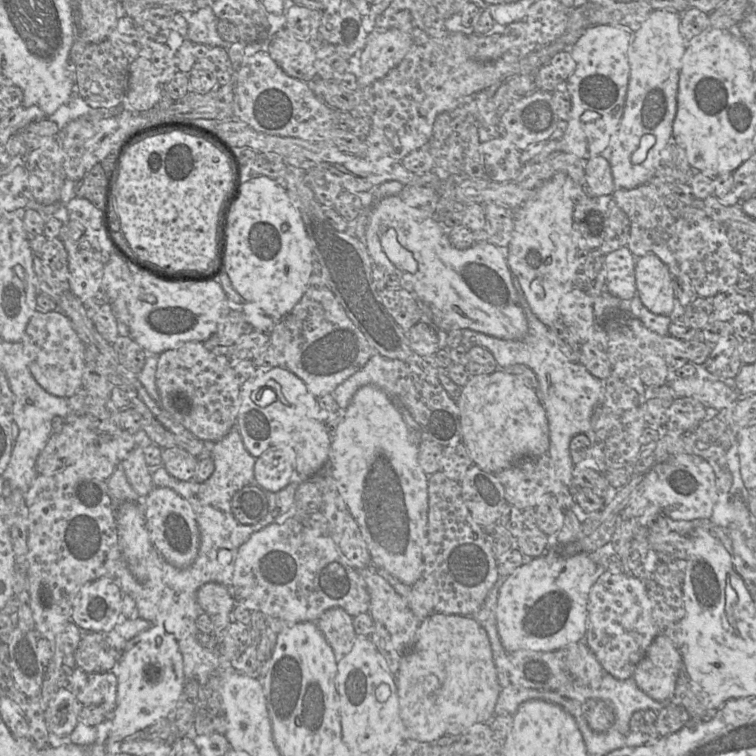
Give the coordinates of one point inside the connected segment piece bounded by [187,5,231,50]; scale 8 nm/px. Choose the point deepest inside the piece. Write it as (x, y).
(202, 24)

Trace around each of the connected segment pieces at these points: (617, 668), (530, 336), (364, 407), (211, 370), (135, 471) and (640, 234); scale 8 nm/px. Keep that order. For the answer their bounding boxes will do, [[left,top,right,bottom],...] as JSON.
[[585,571,658,679],[461,292,604,510],[327,385,428,584],[156,342,240,440],[121,445,154,498],[612,184,741,308]]

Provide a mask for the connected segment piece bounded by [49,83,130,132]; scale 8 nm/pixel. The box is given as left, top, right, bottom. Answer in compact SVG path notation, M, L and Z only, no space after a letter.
M75 83L75 91L68 103L60 106L49 119L57 124L60 132L69 122L81 116L117 116L125 109L130 109L126 106L126 101L116 108L92 108L77 93Z

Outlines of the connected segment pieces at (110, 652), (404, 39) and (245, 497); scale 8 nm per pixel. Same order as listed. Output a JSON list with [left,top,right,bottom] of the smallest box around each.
[[74,632,119,673],[359,28,413,87],[231,483,268,525]]

